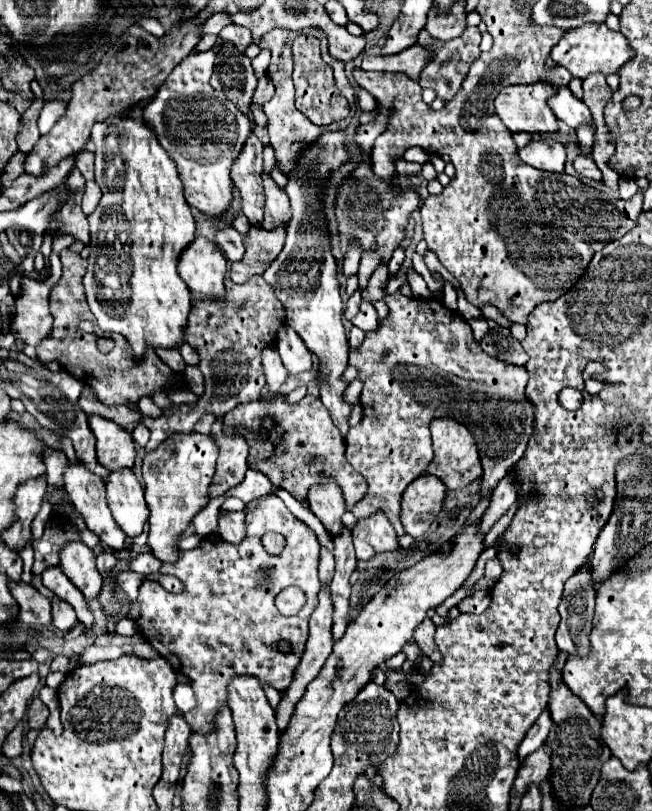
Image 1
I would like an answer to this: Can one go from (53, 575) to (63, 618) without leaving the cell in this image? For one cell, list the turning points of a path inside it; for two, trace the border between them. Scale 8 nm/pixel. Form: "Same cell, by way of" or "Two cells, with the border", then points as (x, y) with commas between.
Two cells, with the border (57, 597), (60, 598), (62, 601), (68, 603), (69, 606), (72, 606), (72, 609), (76, 612), (77, 622)

